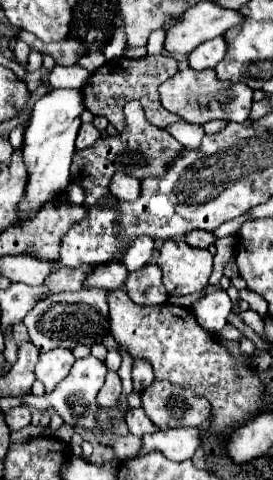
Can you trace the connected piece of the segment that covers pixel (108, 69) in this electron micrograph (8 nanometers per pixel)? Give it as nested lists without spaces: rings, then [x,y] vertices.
[[[121,56],[121,58],[109,60],[97,72],[93,72],[91,78],[87,80],[87,84],[83,86],[85,108],[91,110],[95,116],[105,116],[119,132],[127,130],[125,114],[123,114],[123,106],[127,100],[141,102],[141,106],[145,110],[145,118],[153,126],[165,128],[175,122],[185,122],[177,114],[173,114],[161,106],[159,92],[157,92],[159,84],[163,84],[165,80],[175,76],[175,72],[177,72],[177,60],[173,56],[143,56],[139,60],[131,60],[131,58]]]

